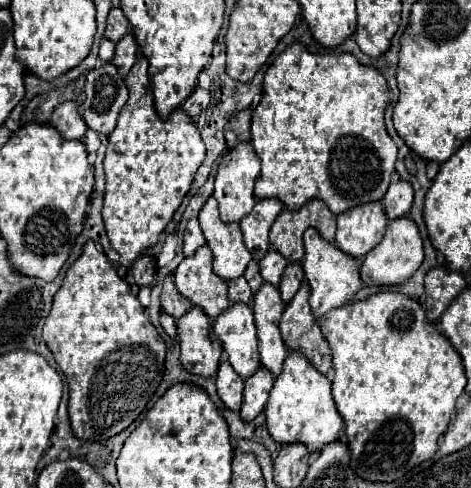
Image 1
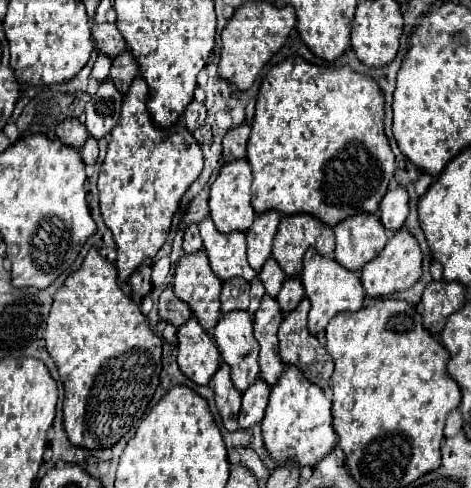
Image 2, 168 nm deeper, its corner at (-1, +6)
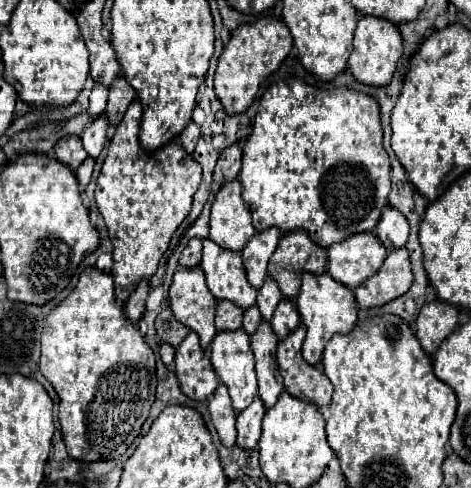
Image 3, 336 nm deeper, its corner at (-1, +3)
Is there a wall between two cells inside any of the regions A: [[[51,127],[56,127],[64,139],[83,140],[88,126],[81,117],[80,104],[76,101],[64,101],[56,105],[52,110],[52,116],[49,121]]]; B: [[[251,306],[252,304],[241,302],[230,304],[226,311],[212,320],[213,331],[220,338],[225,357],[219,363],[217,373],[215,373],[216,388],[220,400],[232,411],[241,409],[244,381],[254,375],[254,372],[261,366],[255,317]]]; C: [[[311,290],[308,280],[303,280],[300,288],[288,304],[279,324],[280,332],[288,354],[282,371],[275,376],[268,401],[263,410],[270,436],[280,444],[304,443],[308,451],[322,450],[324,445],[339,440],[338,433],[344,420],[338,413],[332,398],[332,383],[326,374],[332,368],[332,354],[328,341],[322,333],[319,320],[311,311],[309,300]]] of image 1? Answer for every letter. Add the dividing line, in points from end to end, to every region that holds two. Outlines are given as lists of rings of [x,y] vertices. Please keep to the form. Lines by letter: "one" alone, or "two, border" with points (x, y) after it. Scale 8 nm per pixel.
A: one
B: two, border (224, 358), (234, 369), (245, 379)
C: two, border (289, 350), (299, 350), (316, 369), (325, 374)

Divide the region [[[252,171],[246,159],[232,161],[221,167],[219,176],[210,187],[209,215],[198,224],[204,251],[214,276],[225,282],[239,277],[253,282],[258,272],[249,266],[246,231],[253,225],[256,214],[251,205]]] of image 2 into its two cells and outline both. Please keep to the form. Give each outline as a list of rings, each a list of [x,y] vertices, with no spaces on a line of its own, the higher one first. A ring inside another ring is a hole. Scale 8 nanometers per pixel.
[[[246,159],[232,161],[221,167],[219,176],[210,187],[209,217],[219,233],[246,233],[253,225],[256,214],[251,205],[252,171]]]
[[[209,216],[198,227],[214,276],[221,282],[235,277],[242,278],[247,283],[253,282],[258,272],[248,263],[246,233],[219,233]]]

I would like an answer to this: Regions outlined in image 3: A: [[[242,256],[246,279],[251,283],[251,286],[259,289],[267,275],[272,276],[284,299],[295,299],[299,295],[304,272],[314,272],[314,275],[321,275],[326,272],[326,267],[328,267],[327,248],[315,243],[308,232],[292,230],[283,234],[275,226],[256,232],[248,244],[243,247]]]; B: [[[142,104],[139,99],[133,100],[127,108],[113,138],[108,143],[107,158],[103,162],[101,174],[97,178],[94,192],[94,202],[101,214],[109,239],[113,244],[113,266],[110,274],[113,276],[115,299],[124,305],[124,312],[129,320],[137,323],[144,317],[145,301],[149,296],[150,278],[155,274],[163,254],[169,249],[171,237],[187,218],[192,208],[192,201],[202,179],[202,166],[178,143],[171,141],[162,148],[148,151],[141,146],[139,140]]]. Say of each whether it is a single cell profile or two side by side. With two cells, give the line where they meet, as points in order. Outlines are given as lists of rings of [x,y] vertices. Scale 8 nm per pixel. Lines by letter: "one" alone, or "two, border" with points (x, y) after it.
A: two, border (283, 234), (268, 260), (268, 274)
B: two, border (148, 279), (142, 279), (130, 292), (124, 303)

